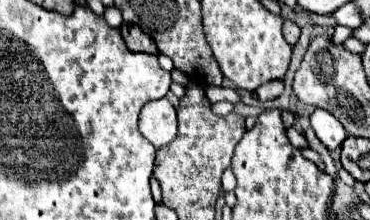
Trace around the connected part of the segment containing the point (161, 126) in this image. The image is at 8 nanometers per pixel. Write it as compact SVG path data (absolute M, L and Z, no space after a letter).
M165 97L157 101L149 101L141 109L139 131L155 149L169 145L177 135L175 107Z

